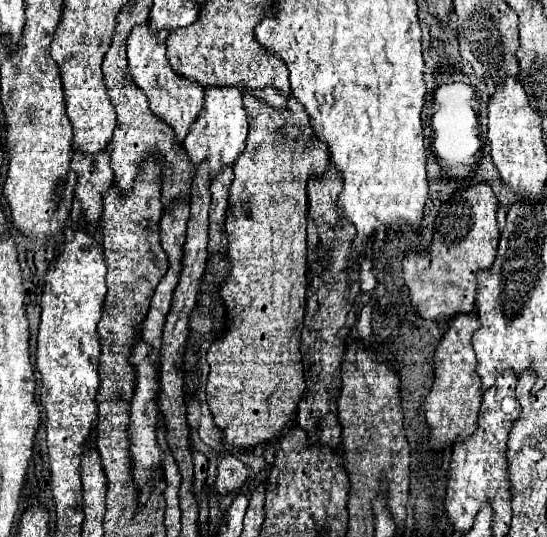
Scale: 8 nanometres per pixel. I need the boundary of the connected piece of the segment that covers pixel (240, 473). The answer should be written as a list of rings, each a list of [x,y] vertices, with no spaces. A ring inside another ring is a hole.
[[[226,452],[218,464],[218,478],[216,478],[218,496],[232,492],[230,488],[240,488],[244,484],[246,476],[248,476],[248,466],[244,462],[240,462],[236,454]]]

